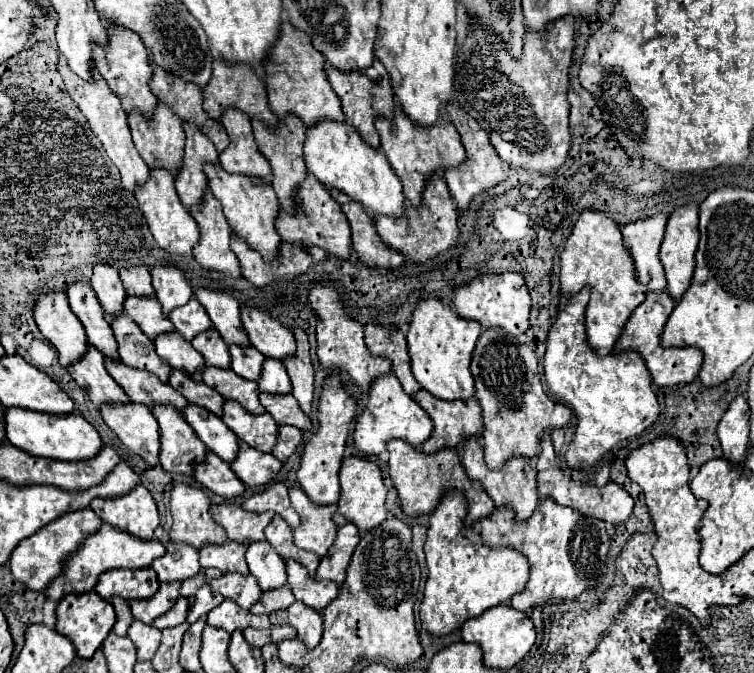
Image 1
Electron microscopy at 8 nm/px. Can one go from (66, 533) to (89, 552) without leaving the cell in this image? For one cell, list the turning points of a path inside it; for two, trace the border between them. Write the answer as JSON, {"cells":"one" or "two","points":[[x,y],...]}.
{"cells":"two","points":[[63,566],[64,559],[73,552],[76,552],[77,548],[81,547],[81,542],[97,532],[101,526]]}

